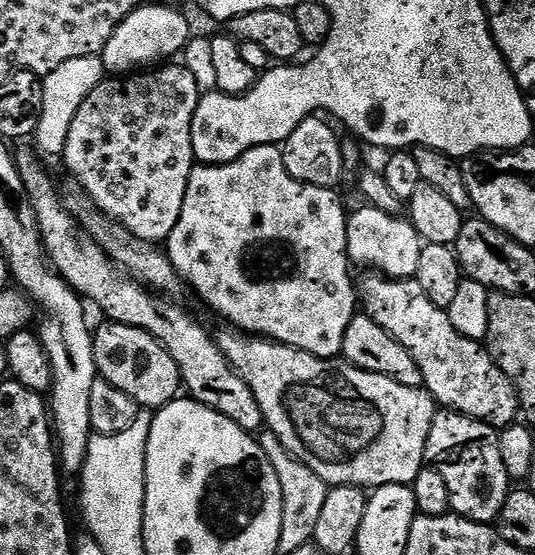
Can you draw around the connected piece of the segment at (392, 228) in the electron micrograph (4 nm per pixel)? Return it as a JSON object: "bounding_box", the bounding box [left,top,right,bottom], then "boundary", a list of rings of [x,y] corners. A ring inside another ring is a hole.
{"bounding_box":[347,204,423,280],"boundary":[[[365,204],[362,210],[357,210],[348,215],[347,218],[347,252],[350,263],[354,267],[370,266],[370,271],[384,276],[389,280],[413,280],[417,277],[419,268],[419,256],[423,245],[419,232],[415,232],[412,222],[396,214],[388,214],[379,208]]]}

